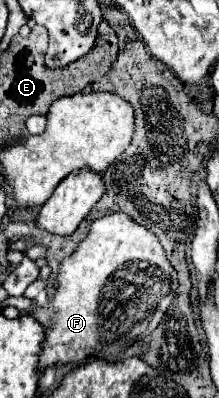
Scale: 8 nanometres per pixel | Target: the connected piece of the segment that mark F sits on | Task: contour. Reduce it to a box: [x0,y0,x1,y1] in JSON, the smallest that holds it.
[32,213,178,371]

